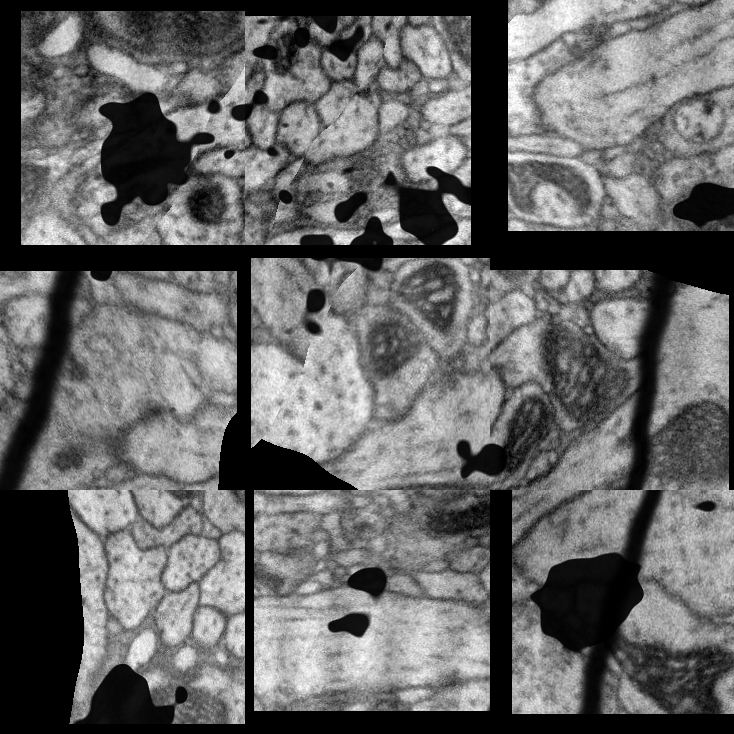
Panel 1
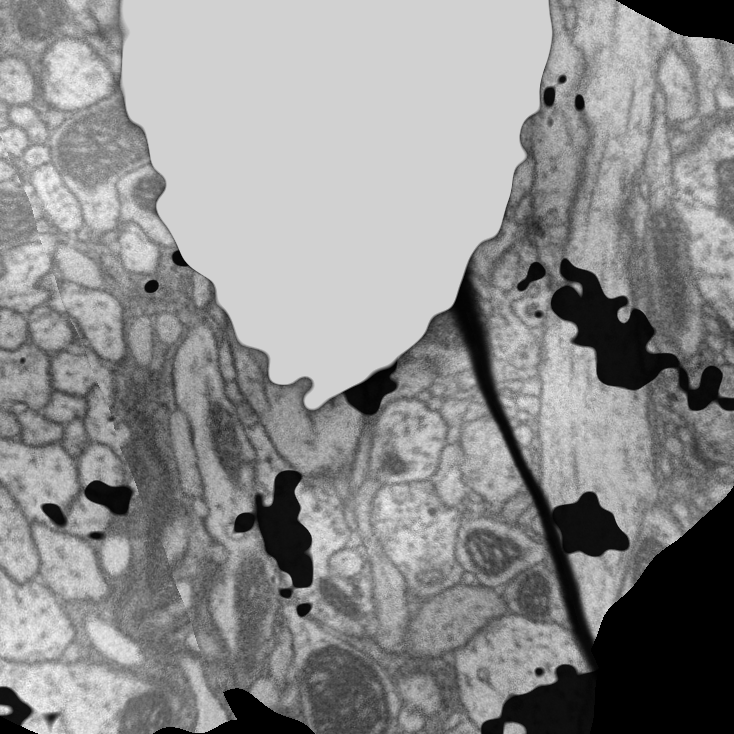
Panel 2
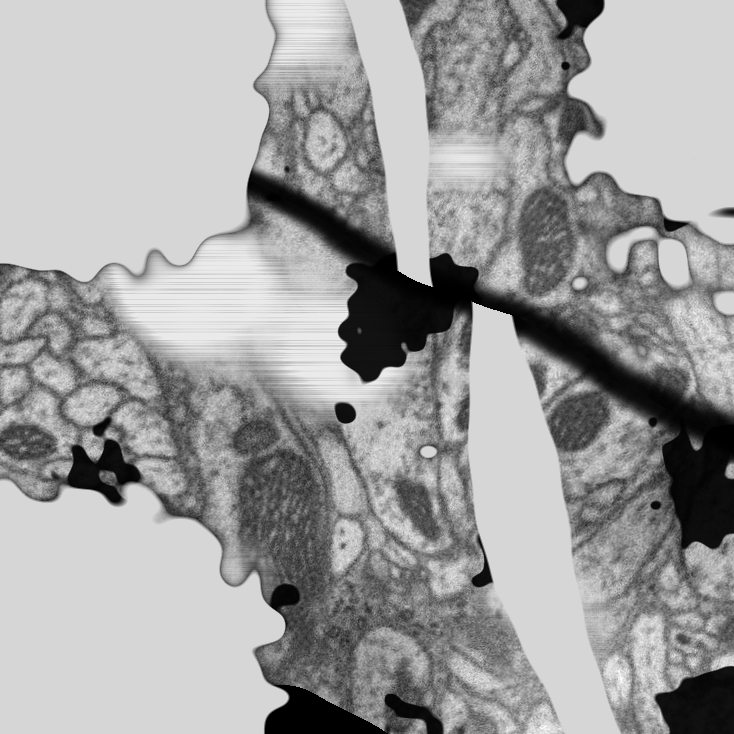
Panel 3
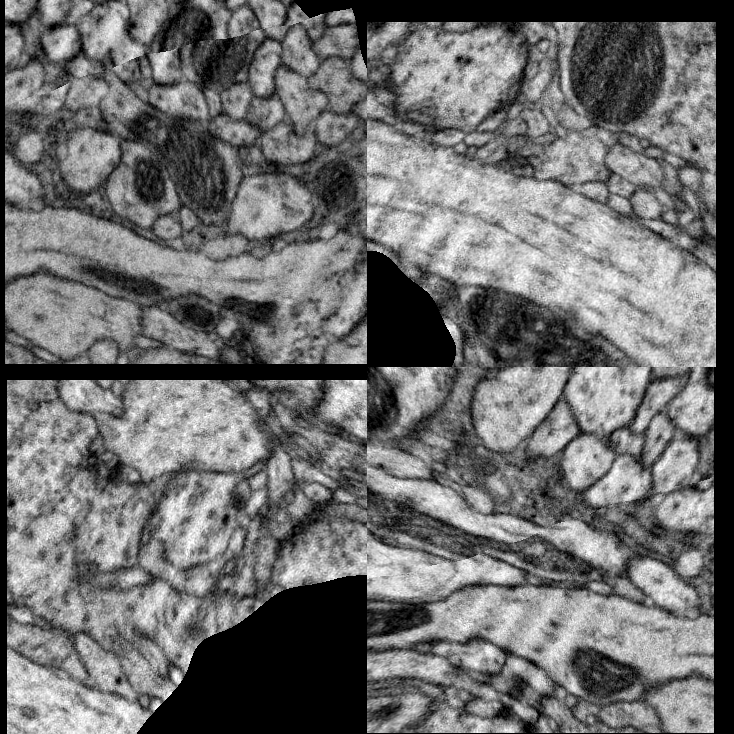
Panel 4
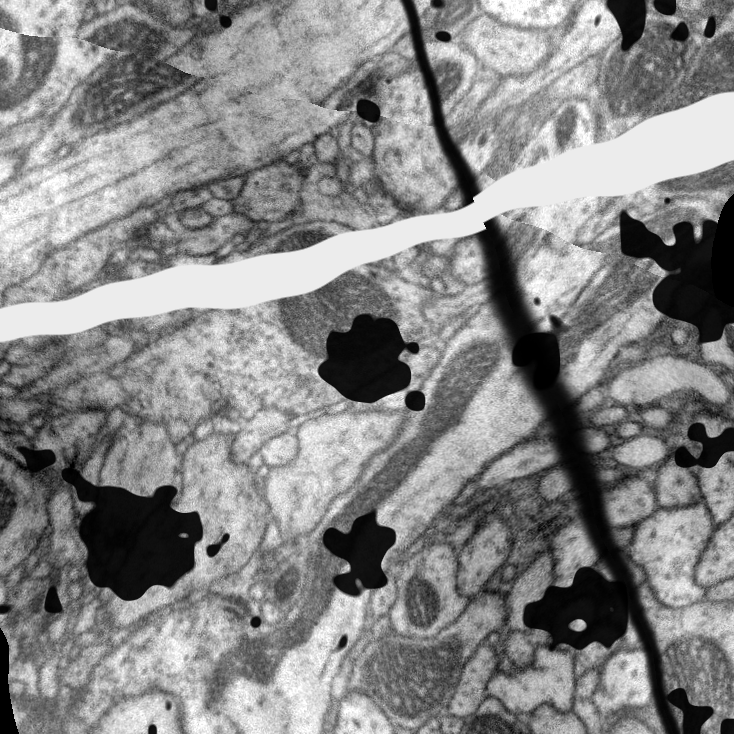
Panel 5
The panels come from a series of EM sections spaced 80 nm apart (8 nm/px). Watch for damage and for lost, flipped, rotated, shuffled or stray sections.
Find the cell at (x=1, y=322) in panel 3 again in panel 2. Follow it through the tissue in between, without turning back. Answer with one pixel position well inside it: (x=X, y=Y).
(x=28, y=263)

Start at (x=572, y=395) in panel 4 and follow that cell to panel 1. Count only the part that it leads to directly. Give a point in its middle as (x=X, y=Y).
(x=226, y=587)

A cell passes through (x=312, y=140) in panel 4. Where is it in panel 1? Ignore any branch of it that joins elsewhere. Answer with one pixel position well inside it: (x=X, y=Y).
(x=614, y=275)

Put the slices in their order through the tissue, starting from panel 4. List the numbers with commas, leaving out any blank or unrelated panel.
4, 5, 2, 1, 3

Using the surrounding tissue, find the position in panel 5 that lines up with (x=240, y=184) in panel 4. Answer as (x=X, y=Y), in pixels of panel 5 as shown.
(x=385, y=713)

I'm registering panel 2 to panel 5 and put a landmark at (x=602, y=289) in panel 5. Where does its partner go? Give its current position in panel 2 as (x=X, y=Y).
(x=264, y=566)

